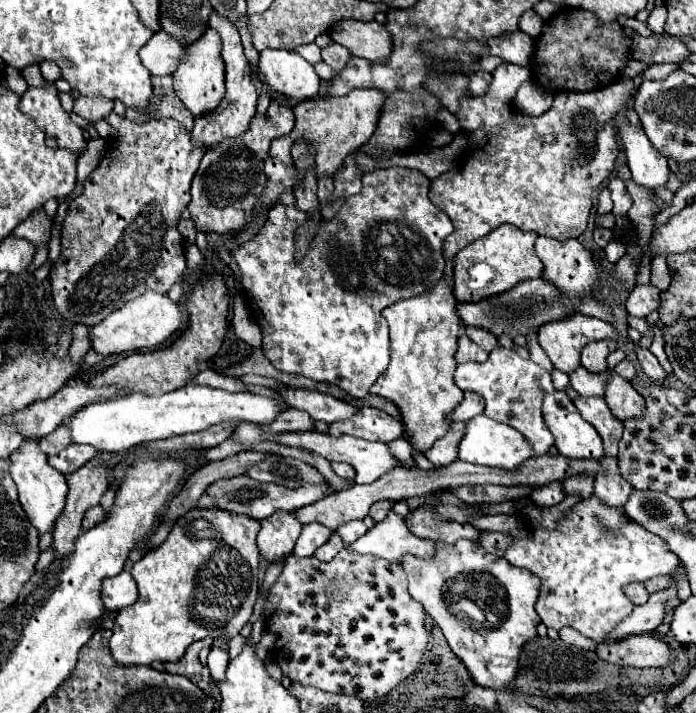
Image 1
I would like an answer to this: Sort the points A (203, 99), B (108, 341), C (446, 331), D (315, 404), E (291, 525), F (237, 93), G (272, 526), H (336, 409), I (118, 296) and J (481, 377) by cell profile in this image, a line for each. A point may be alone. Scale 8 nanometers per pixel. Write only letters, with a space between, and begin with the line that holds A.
A
B
C
D H
E G
F
I
J

